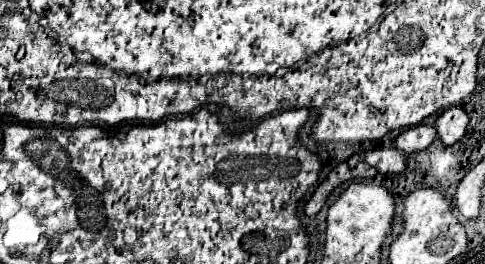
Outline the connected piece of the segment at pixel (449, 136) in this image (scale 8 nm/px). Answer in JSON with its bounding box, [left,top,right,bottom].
[436,106,468,146]

